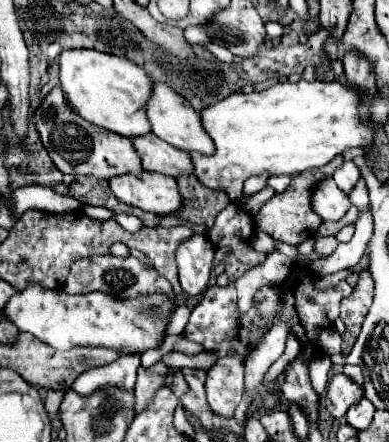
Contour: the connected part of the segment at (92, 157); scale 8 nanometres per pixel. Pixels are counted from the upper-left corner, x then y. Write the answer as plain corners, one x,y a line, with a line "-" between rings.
55,86
51,96
43,100
41,108
35,112
35,126
39,130
41,142
49,152
55,166
69,176
93,176
93,178
113,178
121,174
139,174
143,172
141,156
133,148
133,142
115,136
115,132
107,132
87,120
83,120
65,100
63,90

